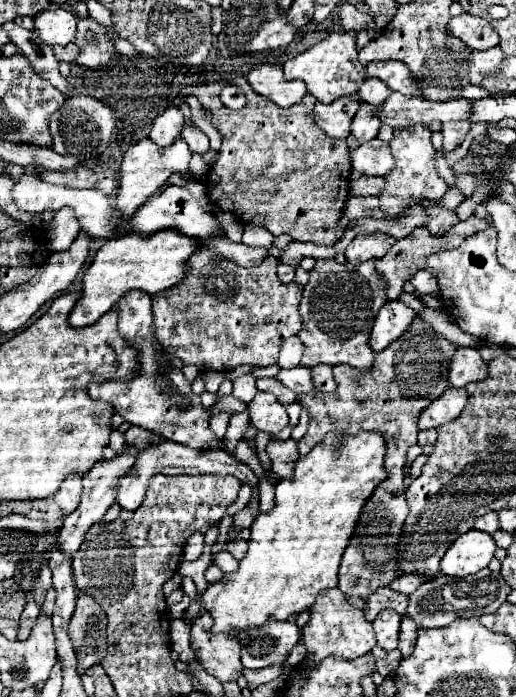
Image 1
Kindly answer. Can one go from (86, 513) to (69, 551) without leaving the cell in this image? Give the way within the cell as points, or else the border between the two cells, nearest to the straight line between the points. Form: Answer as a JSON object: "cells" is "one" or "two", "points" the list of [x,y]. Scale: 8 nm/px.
{"cells":"one","points":[[72,541]]}

